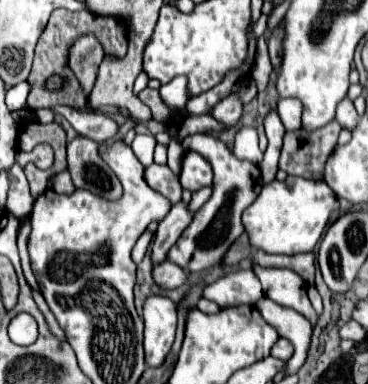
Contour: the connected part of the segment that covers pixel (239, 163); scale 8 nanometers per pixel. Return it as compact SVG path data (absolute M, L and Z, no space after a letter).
M210 134L186 136L182 142L182 148L184 152L187 152L189 148L196 150L210 162L212 172L214 172L214 184L212 184L210 200L194 214L194 220L190 222L190 226L182 232L180 240L172 246L168 260L172 260L174 264L182 266L188 272L212 270L222 264L232 242L236 242L236 238L240 238L240 234L244 232L242 212L258 196L258 192L256 192L258 182L254 178L254 170L258 170L258 166L254 162L236 158L234 152L222 140L218 140Z

